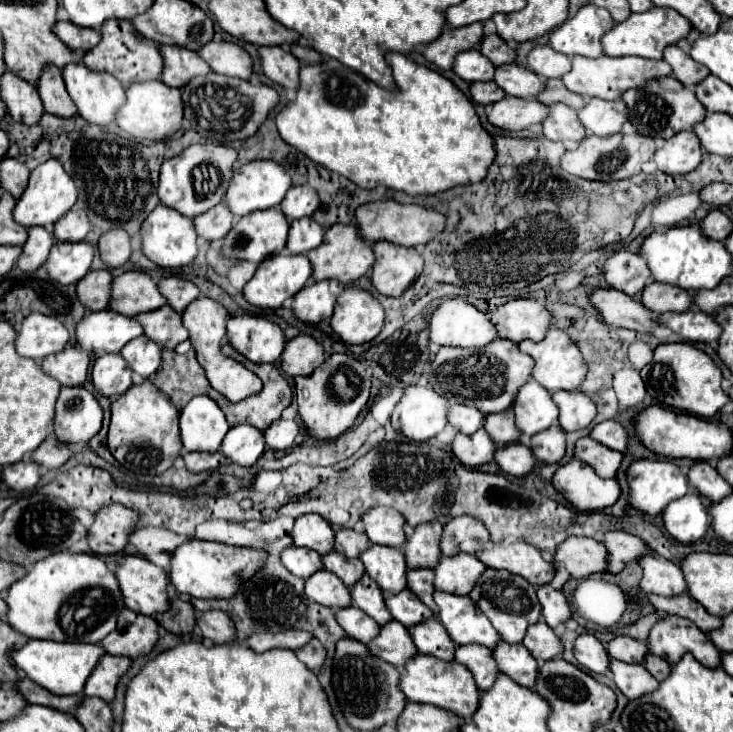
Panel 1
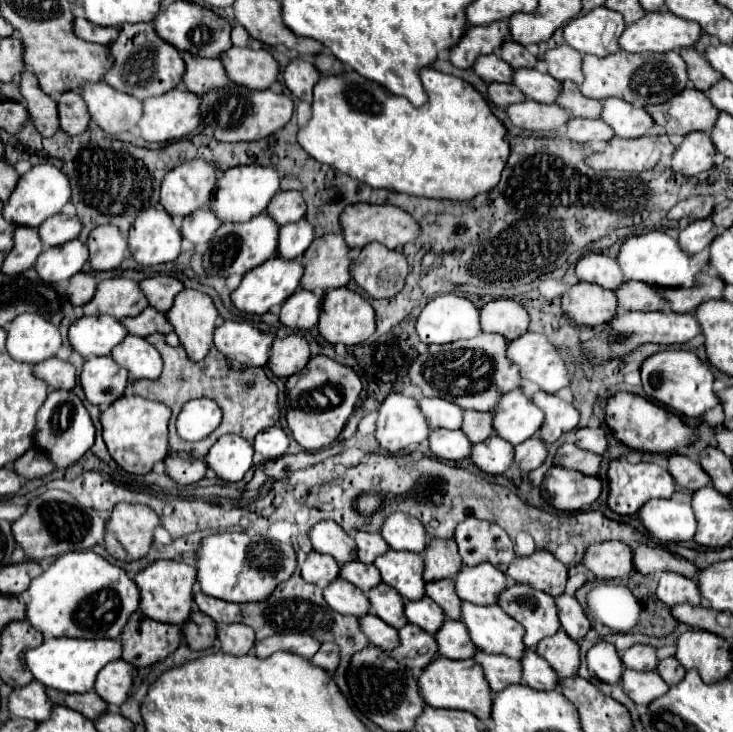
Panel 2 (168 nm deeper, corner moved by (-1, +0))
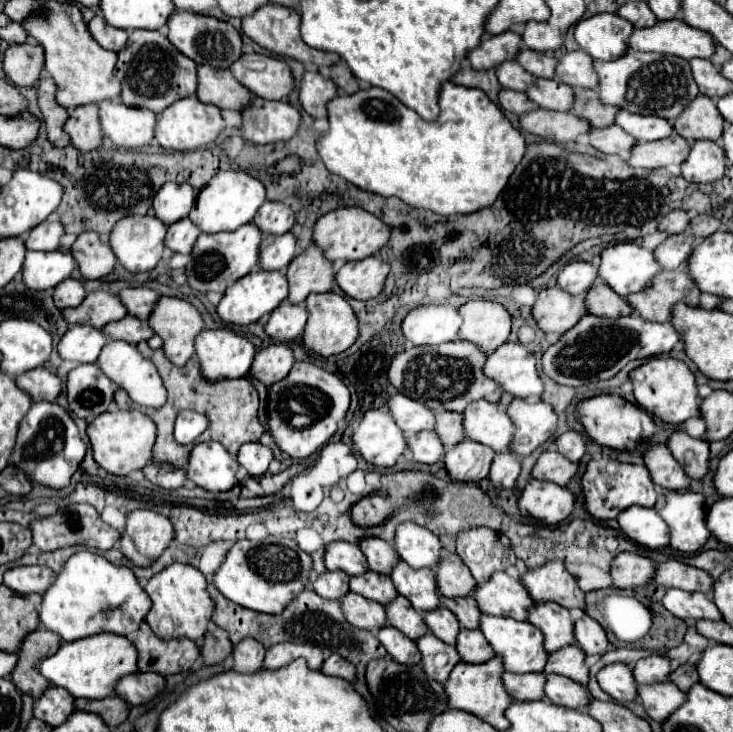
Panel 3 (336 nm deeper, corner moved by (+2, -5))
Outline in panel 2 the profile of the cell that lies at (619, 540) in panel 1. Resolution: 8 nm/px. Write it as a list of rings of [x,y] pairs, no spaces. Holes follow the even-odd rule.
[[[636,544],[632,548],[632,564],[634,570],[640,574],[656,574],[656,572],[676,572],[682,576],[696,576],[696,566],[690,564],[686,558],[672,554],[660,546],[648,546],[648,544]]]

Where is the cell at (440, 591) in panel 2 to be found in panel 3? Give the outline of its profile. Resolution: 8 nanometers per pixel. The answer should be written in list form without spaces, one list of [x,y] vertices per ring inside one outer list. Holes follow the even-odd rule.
[[[441,597],[441,605],[451,609],[459,623],[465,627],[465,629],[479,629],[479,619],[481,619],[481,609],[477,607],[475,599],[473,597],[463,597],[463,599],[447,599],[447,597]]]

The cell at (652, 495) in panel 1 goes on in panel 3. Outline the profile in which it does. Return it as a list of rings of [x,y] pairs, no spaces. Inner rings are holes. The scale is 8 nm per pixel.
[[[589,461],[585,473],[581,475],[581,489],[583,489],[583,507],[601,521],[615,519],[623,509],[631,505],[639,507],[655,507],[657,493],[655,485],[645,471],[645,465],[633,463],[617,463],[617,461]]]

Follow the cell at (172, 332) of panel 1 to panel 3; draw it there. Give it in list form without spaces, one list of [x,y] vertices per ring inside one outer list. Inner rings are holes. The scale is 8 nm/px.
[[[123,317],[119,321],[113,321],[113,323],[107,323],[103,327],[103,331],[111,337],[111,339],[121,339],[121,341],[127,341],[131,345],[137,345],[139,341],[147,341],[153,331],[151,327],[147,325],[147,321],[141,321],[137,317]]]

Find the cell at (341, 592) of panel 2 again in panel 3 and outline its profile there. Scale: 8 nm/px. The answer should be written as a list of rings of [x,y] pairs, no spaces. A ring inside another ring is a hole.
[[[349,593],[345,595],[345,599],[341,599],[341,607],[345,611],[345,617],[349,619],[349,623],[353,627],[359,629],[375,629],[379,631],[379,627],[387,625],[387,615],[385,615],[385,607],[377,601],[369,601],[357,593]]]

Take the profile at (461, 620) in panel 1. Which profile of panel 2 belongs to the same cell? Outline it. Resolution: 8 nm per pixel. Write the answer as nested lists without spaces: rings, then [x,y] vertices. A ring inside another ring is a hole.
[[[462,602],[460,622],[468,628],[468,634],[478,650],[486,654],[508,654],[520,660],[526,646],[522,644],[522,626],[508,618],[500,606],[478,606]]]

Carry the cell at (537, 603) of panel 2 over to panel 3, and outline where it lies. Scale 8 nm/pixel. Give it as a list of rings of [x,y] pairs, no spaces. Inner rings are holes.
[[[537,603],[529,613],[529,623],[539,627],[545,635],[545,649],[549,653],[573,645],[573,617],[557,603]]]

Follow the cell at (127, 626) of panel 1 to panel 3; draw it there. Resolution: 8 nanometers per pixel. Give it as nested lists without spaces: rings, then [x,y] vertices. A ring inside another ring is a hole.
[[[141,623],[135,647],[139,651],[139,671],[153,671],[159,675],[175,675],[189,671],[195,659],[201,655],[195,641],[189,639],[171,639],[163,641],[153,635],[147,623]]]

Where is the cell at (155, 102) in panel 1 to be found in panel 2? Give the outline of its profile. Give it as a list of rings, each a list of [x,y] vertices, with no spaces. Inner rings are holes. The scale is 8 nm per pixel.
[[[184,88],[168,90],[160,96],[150,96],[142,100],[142,116],[138,120],[138,134],[146,142],[170,142],[188,136],[200,126],[200,98]]]

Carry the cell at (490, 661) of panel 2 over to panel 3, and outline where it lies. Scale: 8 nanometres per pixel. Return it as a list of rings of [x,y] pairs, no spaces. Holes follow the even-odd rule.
[[[503,673],[503,683],[509,695],[517,701],[539,701],[545,699],[545,675],[529,673],[529,675],[513,675]]]

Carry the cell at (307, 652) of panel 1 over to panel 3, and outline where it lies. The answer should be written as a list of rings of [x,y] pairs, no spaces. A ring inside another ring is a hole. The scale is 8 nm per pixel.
[[[333,653],[329,659],[325,659],[321,671],[327,673],[327,675],[337,675],[337,677],[355,681],[355,665],[349,663],[347,659],[343,659],[343,657],[337,655],[337,653]]]

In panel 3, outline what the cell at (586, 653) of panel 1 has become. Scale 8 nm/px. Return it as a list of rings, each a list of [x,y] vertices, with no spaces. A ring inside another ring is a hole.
[[[623,663],[607,665],[597,673],[597,681],[619,703],[637,699],[637,687],[639,685],[637,685],[629,665],[623,665]]]

